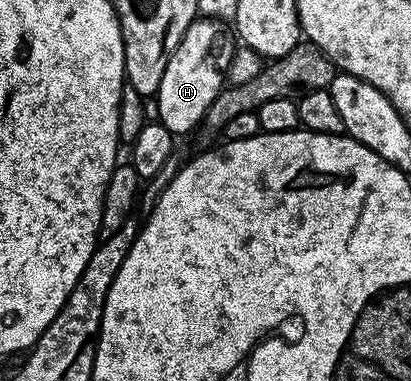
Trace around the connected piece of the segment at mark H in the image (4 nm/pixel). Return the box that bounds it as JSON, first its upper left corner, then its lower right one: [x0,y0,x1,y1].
[155,19,223,135]

